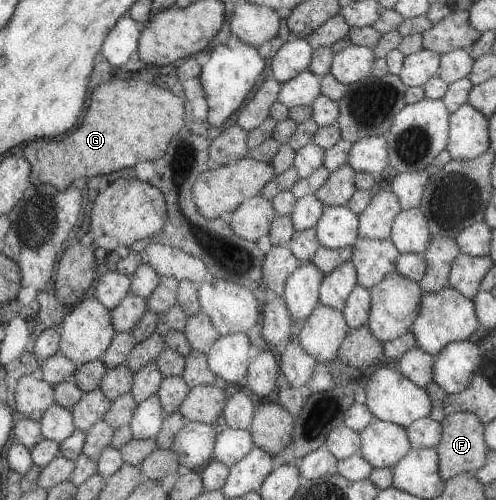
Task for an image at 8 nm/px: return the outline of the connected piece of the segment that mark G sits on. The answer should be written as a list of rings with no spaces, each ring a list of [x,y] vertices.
[[[112,79],[93,88],[83,119],[77,129],[55,139],[29,141],[23,149],[25,161],[30,165],[29,184],[49,184],[63,191],[71,181],[81,177],[105,175],[118,169],[133,167],[139,161],[155,161],[161,157],[172,137],[183,127],[185,114],[183,100],[170,91],[142,81]]]

